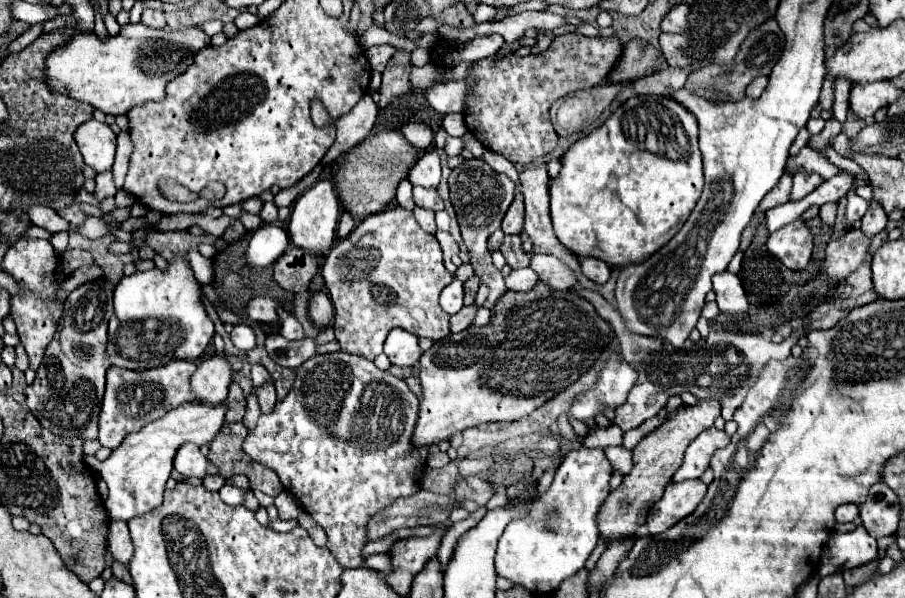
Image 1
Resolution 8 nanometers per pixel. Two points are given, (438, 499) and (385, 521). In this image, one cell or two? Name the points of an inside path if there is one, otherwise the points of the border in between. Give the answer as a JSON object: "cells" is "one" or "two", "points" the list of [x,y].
{"cells":"one","points":[[397,511]]}

